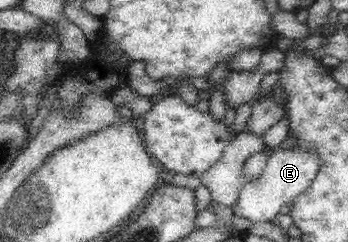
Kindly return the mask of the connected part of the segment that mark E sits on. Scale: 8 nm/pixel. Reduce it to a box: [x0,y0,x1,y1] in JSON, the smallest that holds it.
[231,148,320,222]

